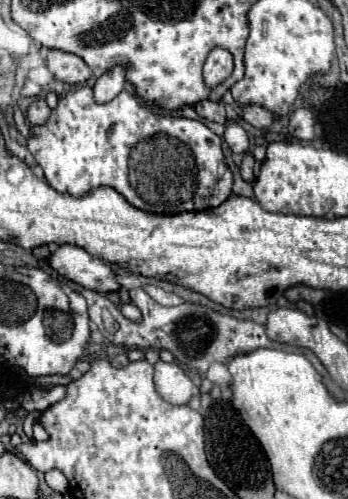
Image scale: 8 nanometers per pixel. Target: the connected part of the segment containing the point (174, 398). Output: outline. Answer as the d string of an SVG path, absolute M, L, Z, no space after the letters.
M161 360L155 364L155 388L157 394L169 404L187 404L199 394L199 388L175 362L167 364Z

